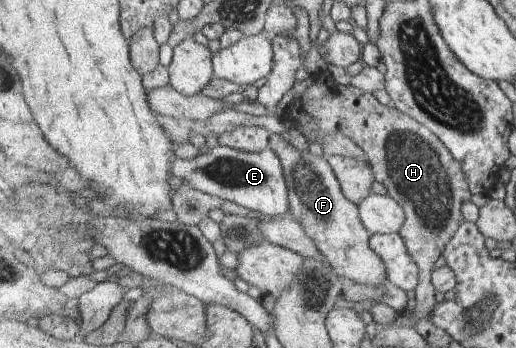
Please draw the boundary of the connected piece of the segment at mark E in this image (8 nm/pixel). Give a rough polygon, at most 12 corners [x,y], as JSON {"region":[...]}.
{"region":[[216,146],[172,173],[268,217],[290,211],[273,149]]}

